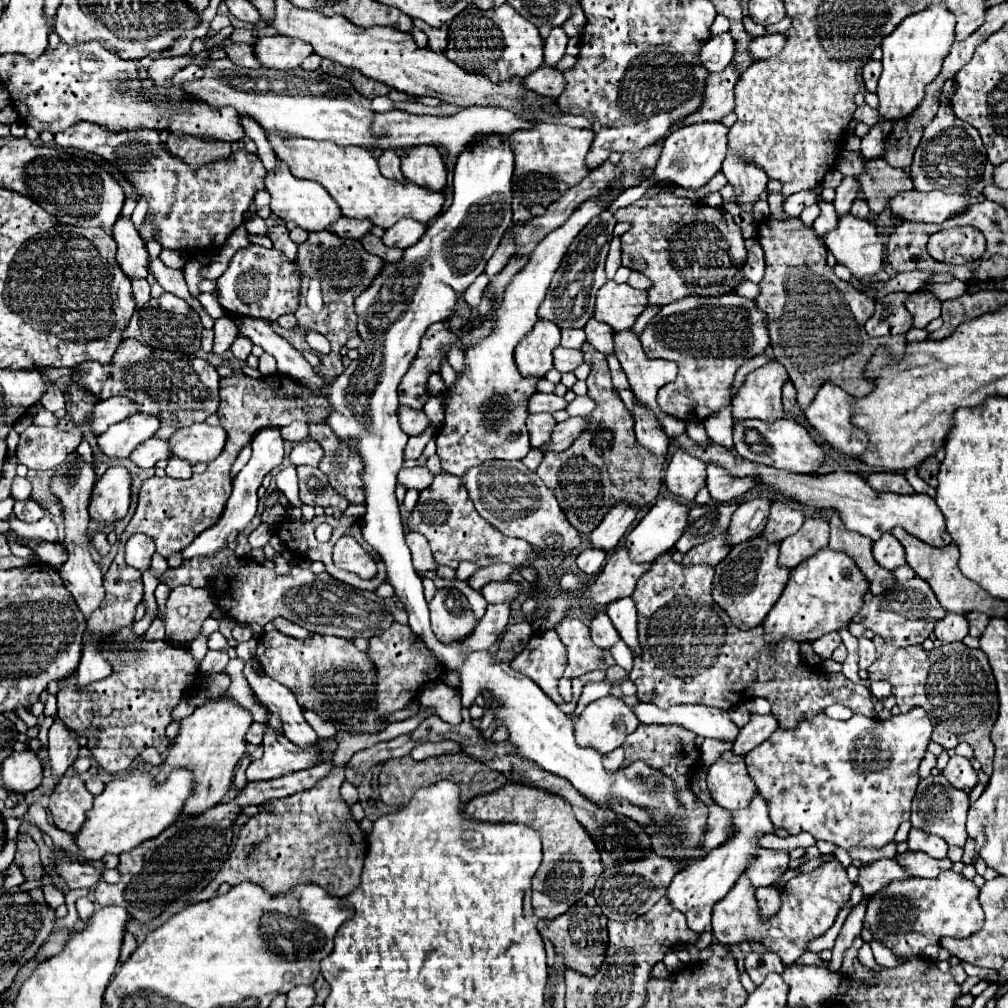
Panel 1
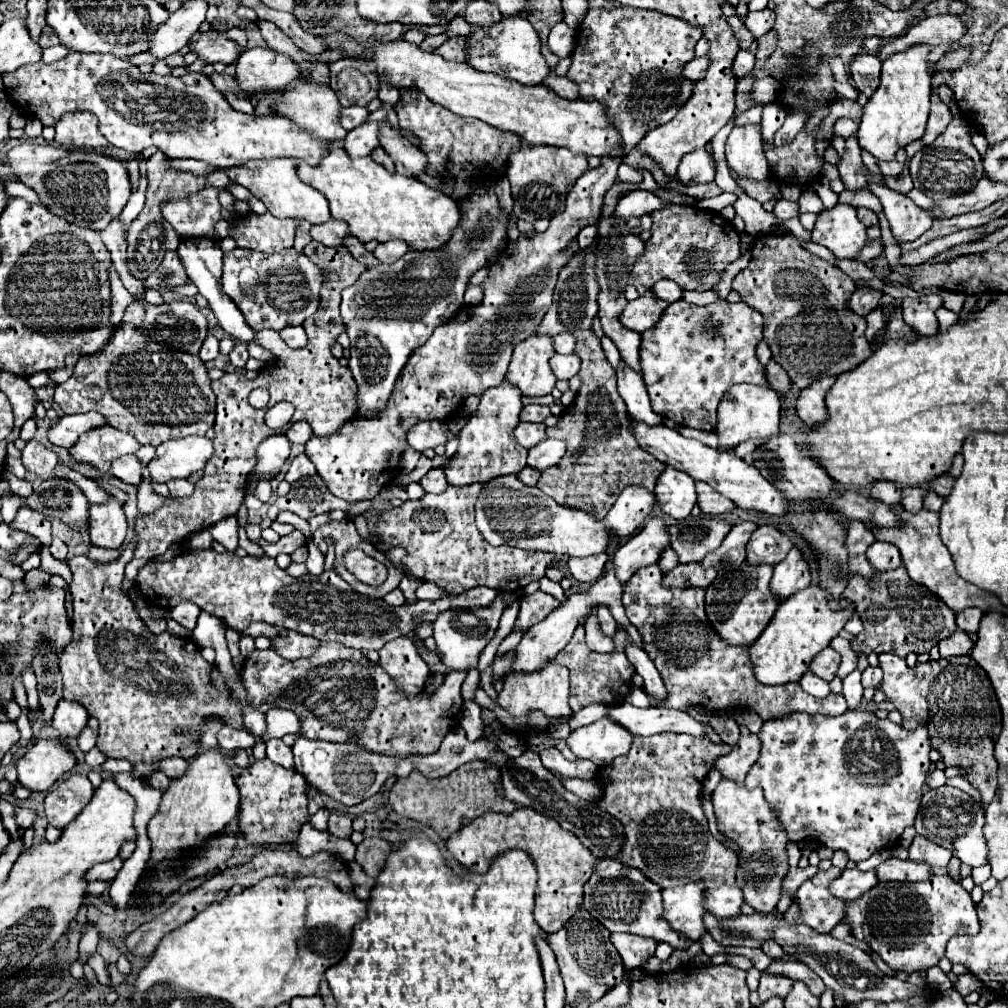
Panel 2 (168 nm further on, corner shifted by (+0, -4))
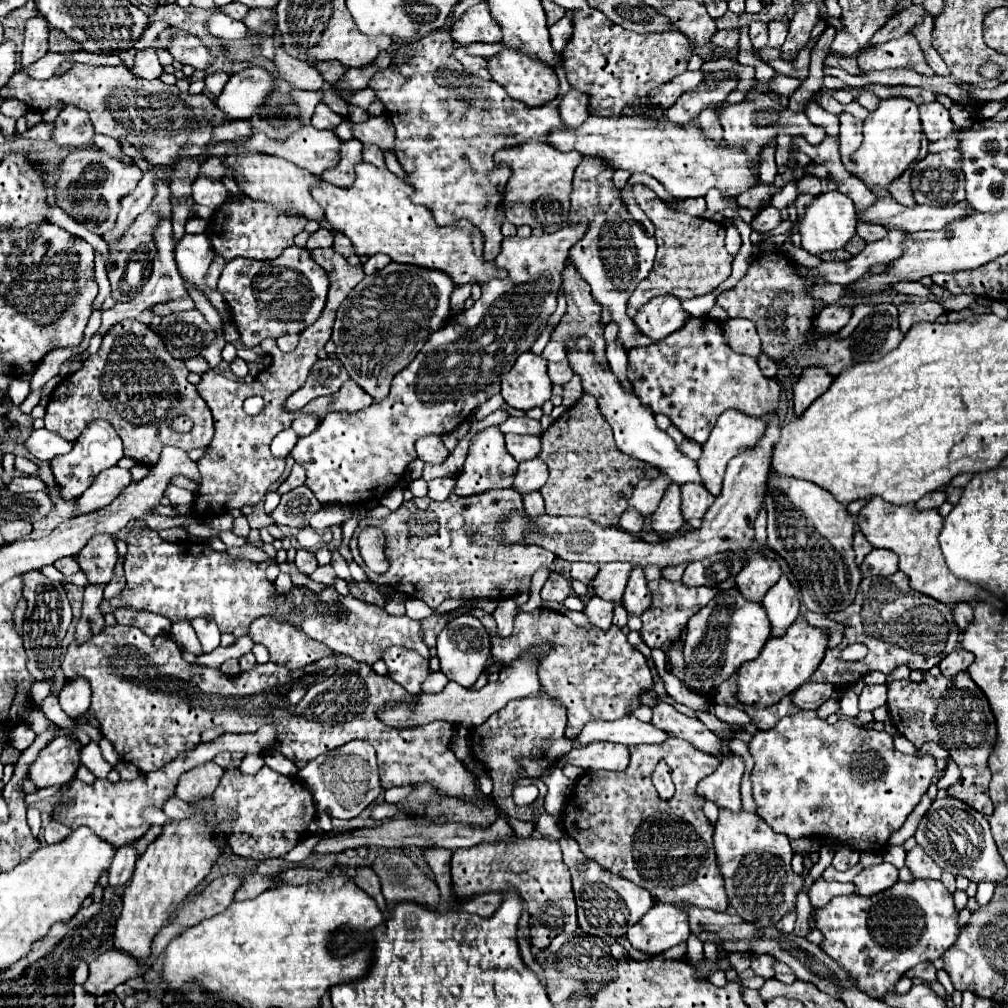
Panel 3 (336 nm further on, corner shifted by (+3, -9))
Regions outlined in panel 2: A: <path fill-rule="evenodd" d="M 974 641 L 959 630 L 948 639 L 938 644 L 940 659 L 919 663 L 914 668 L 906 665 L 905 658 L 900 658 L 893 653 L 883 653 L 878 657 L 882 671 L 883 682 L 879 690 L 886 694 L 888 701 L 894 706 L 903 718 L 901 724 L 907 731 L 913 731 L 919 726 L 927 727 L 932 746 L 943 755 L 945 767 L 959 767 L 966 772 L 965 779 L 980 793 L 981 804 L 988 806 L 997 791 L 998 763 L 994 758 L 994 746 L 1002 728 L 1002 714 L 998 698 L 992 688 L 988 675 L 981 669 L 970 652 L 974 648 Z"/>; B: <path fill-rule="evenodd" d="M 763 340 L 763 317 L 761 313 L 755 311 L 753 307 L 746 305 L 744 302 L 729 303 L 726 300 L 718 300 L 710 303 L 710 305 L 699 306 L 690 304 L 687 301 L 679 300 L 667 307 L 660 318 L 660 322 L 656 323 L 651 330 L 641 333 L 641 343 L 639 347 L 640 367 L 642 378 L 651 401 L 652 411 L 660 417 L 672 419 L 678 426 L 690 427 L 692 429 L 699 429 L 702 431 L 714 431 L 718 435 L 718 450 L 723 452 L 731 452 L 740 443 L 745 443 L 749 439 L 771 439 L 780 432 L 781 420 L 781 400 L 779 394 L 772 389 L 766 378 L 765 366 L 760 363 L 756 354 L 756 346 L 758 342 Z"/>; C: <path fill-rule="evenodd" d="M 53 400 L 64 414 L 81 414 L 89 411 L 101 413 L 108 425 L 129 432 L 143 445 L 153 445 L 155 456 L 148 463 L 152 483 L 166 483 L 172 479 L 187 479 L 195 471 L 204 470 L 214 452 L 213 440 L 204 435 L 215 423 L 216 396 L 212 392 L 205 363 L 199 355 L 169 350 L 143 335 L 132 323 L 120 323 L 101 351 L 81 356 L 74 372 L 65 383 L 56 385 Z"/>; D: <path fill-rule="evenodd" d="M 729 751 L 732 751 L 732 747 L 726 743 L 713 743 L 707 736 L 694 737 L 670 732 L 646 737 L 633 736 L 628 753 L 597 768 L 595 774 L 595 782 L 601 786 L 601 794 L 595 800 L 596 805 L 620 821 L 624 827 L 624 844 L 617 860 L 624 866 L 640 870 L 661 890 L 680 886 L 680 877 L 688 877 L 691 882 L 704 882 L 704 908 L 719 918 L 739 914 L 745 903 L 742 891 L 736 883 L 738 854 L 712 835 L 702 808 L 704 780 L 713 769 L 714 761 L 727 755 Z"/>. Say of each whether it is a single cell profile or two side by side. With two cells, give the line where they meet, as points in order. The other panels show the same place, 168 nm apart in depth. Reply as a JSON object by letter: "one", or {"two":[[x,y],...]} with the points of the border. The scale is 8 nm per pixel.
{"A":{"two":[[969,654],[954,657],[940,658]]},"B":{"two":[[769,386],[753,385],[747,382],[733,385],[717,404],[715,429]]},"C":{"two":[[203,436],[189,434],[187,436],[170,438],[155,447]]},"D":"one"}

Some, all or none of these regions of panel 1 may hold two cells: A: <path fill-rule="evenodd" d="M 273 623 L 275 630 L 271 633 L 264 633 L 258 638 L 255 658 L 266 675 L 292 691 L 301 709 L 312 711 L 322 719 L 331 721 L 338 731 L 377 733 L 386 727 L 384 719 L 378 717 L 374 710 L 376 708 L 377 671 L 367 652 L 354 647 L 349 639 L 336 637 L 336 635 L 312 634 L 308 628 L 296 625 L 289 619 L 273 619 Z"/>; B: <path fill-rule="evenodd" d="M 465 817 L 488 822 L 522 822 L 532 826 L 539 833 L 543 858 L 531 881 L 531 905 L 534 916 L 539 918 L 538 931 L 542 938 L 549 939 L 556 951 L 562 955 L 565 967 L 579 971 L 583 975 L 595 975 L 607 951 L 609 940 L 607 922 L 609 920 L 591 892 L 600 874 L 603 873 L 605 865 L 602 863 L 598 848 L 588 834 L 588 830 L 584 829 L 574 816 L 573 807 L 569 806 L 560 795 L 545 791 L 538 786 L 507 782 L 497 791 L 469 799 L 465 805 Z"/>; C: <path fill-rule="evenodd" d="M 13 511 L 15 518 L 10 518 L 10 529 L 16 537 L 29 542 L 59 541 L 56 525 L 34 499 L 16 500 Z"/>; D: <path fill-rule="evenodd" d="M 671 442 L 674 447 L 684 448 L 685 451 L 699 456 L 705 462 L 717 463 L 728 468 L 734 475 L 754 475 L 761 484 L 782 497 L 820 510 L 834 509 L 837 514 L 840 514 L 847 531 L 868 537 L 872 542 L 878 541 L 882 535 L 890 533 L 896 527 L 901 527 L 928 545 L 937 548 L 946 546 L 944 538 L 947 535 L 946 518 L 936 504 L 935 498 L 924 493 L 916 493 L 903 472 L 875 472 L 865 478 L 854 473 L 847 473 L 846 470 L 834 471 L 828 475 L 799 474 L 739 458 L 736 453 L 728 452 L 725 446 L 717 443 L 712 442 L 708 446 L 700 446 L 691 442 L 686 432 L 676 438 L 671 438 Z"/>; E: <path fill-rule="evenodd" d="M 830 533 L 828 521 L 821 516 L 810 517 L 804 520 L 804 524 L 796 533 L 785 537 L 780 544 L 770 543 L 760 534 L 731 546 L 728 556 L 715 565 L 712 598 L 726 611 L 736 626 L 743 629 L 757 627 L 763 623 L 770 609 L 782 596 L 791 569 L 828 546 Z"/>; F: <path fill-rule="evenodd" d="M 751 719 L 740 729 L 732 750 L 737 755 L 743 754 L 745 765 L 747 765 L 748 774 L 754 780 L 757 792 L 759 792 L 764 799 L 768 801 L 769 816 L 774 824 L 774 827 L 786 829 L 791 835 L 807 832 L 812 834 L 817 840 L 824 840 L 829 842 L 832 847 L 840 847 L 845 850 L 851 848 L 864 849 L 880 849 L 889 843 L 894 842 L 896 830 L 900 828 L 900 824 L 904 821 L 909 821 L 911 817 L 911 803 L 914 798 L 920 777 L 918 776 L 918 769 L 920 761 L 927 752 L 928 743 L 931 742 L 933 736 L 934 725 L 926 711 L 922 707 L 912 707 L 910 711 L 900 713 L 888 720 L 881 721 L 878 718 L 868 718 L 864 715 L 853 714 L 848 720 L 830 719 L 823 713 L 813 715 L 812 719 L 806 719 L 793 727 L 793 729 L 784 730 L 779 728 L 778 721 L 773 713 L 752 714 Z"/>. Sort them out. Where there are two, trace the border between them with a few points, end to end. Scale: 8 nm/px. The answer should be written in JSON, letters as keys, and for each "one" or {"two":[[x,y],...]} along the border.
{"A":{"two":[[275,630],[277,629],[295,638],[309,638],[312,634]]},"B":{"two":[[590,894],[586,894],[562,914],[556,915],[553,918],[539,920]]},"C":{"two":[[44,515],[32,522],[15,518]]},"D":{"two":[[865,478],[866,483],[880,493],[906,494],[915,492]]},"E":{"two":[[779,544],[777,561],[790,569]]},"F":{"two":[[778,728],[761,742],[744,755]]}}

